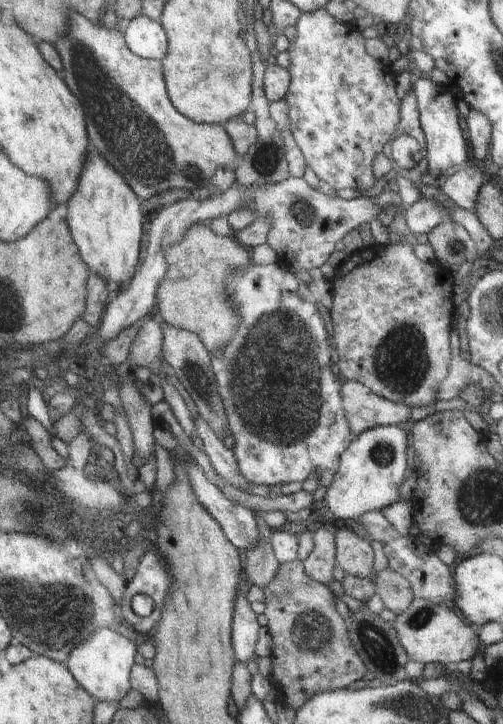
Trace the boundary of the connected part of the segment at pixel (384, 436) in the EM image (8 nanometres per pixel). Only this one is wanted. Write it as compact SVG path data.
M380 425L358 435L341 456L341 466L333 476L323 499L321 512L330 521L358 521L370 511L380 511L400 501L400 484L404 482L406 470L406 434L396 425Z

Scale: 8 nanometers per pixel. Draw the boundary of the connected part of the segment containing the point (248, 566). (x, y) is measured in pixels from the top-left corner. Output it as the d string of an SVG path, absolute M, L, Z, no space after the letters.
M254 513L254 516L259 528L259 541L246 553L242 572L246 587L249 586L248 584L255 584L263 589L275 579L280 564L271 543L272 528L264 523L260 515Z

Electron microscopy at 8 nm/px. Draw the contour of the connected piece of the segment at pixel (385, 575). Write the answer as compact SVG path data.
M390 566L378 572L373 579L375 593L382 599L384 608L399 615L411 605L415 597L411 584Z

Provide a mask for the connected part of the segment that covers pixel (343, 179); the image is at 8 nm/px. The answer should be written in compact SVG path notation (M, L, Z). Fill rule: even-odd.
M325 8L311 13L301 13L297 18L295 26L298 32L296 40L290 42L292 46L287 50L291 58L290 72L293 73L293 83L290 84L289 95L286 96L286 102L288 102L289 106L288 114L291 120L292 136L298 148L302 151L305 164L311 166L320 181L327 182L336 191L344 190L344 188L355 188L365 194L366 190L372 188L372 184L374 184L372 162L374 162L376 154L384 150L384 144L392 138L392 132L394 132L394 128L396 128L396 124L400 120L400 116L398 116L400 98L396 96L396 78L394 78L391 70L384 68L384 63L380 64L378 60L372 58L364 50L364 38L362 38L362 34L358 30L354 30L355 25L338 22Z

